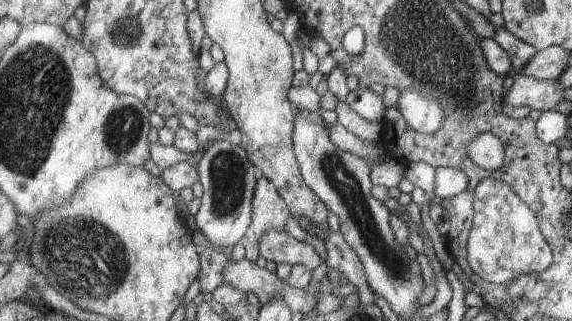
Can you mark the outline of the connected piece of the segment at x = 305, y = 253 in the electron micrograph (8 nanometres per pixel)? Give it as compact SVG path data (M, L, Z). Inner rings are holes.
M271 229L262 238L259 247L261 256L276 264L305 265L308 269L316 269L326 260L318 255L318 251L306 242L300 242L288 235Z

